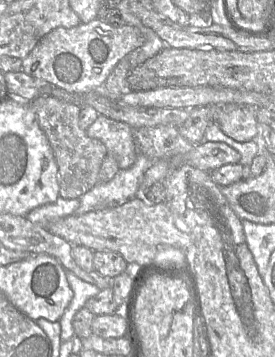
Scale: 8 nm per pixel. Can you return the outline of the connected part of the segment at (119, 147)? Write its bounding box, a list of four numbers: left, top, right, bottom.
[87,114,137,170]

